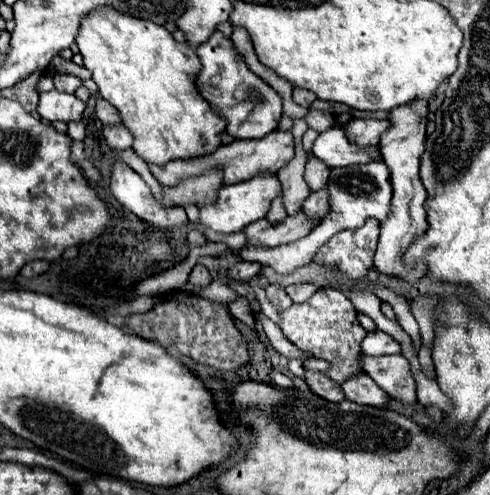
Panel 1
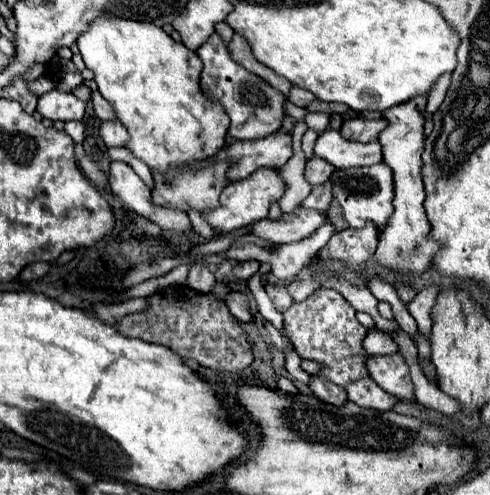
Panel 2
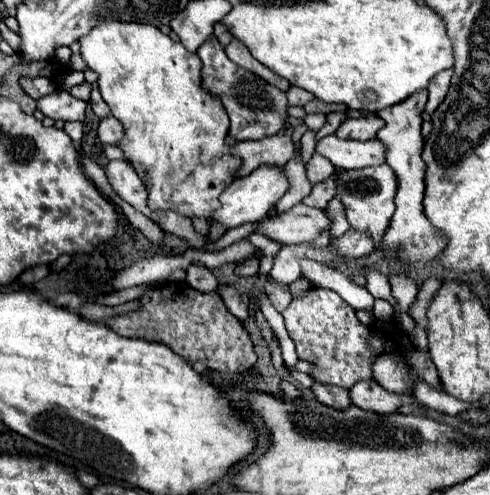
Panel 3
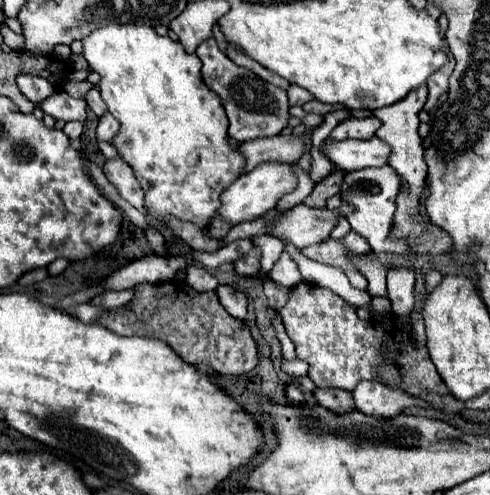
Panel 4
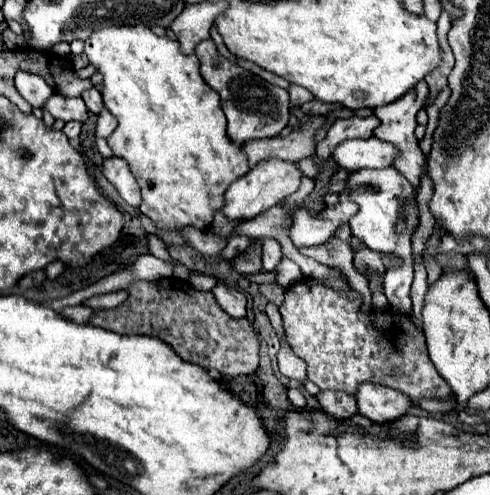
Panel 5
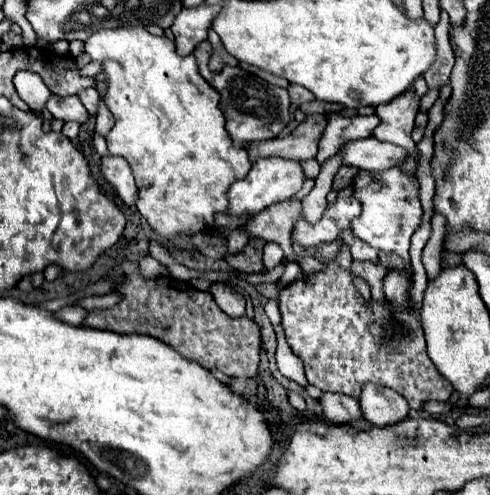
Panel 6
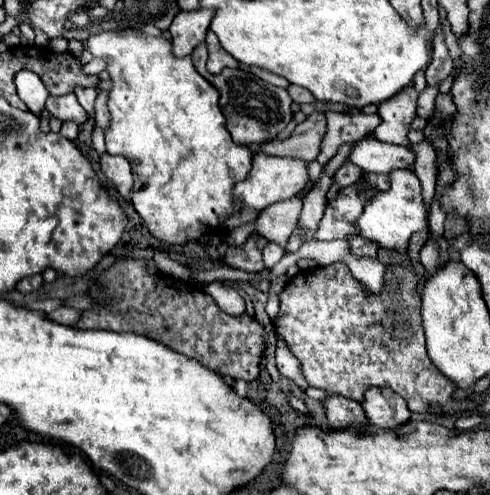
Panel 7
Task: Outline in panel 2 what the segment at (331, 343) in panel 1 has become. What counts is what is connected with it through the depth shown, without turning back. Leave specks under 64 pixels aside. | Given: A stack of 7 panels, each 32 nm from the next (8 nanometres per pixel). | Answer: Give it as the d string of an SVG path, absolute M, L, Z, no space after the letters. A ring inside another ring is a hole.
M318 288L304 302L294 302L288 310L282 312L282 316L284 332L294 344L300 358L324 364L324 368L318 372L320 376L332 380L338 386L348 384L348 380L368 376L368 370L364 366L366 352L362 348L362 340L366 338L368 330L356 320L356 310L340 292L332 288Z

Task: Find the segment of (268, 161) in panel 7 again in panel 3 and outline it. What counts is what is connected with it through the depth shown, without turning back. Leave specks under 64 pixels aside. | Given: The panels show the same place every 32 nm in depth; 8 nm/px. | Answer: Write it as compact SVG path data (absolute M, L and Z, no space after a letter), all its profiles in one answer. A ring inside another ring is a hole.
M260 166L246 178L236 178L222 194L220 194L220 208L210 216L210 222L222 224L226 230L248 224L248 222L260 222L268 218L268 210L284 196L288 190L288 180L282 172L282 168L276 166Z

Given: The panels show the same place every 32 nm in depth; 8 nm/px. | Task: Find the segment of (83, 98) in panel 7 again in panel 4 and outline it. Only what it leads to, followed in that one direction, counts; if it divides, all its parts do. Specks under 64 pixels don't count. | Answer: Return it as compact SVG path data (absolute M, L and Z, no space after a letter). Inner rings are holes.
M92 88L90 92L88 92L88 96L86 96L86 102L88 102L88 106L92 108L92 112L100 118L100 116L104 116L106 112L108 112L108 108L106 108L106 104L104 104L104 100L100 98L100 92L98 92L98 88Z

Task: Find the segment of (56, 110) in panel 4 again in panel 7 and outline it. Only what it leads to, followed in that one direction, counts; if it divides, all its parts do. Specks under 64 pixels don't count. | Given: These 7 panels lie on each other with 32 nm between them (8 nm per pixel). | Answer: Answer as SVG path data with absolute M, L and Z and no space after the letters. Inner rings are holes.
M68 94L68 96L50 96L48 102L46 102L46 110L56 116L58 120L66 122L66 120L72 120L72 122L86 122L88 120L88 114L86 110L80 106L80 102L76 100L74 94Z

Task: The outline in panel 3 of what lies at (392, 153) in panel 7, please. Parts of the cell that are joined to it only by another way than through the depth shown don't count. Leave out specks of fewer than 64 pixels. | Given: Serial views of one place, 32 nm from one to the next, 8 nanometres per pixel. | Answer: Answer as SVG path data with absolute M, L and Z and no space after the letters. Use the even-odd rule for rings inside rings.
M328 134L316 142L316 152L328 158L338 170L384 164L384 144L380 144L380 140L368 140L368 144L364 144Z

